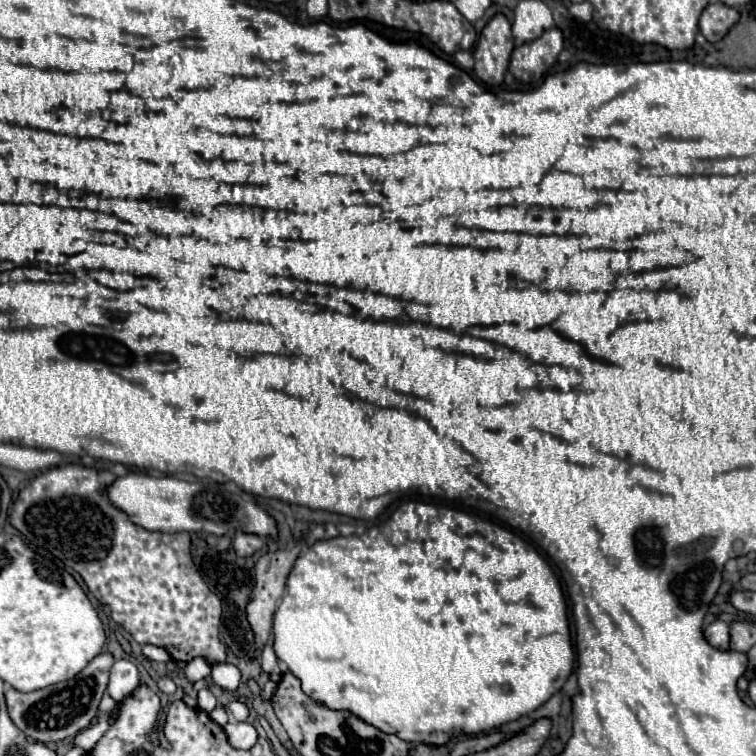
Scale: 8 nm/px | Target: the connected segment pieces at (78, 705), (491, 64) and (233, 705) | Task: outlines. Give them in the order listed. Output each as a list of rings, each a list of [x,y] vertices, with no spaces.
[[[99,653],[81,673],[77,673],[73,679],[49,685],[45,689],[21,693],[17,689],[5,691],[9,717],[13,723],[33,741],[49,743],[49,741],[63,741],[67,737],[75,737],[79,731],[87,729],[93,717],[99,713],[99,701],[107,689],[109,681],[109,669],[113,665],[111,653]]]
[[[497,13],[479,35],[477,47],[473,51],[473,73],[487,85],[501,85],[513,47],[515,41],[511,35],[511,23],[505,15]]]
[[[231,701],[229,711],[233,713],[233,717],[237,721],[247,721],[247,717],[249,717],[249,707],[247,707],[247,703],[241,703],[241,701]]]

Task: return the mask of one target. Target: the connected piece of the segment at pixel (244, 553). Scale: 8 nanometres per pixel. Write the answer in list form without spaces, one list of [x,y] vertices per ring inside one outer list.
[[[235,533],[233,537],[233,549],[239,557],[251,557],[255,551],[263,547],[263,539],[257,535],[247,535],[247,533]]]

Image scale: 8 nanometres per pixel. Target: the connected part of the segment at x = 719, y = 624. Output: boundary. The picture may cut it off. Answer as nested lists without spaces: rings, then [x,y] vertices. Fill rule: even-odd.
[[[713,621],[705,629],[705,639],[719,651],[729,651],[729,625],[723,621]]]

